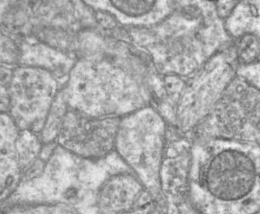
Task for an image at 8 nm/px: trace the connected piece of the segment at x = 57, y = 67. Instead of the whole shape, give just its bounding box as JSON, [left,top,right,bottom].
[16,37,76,82]

